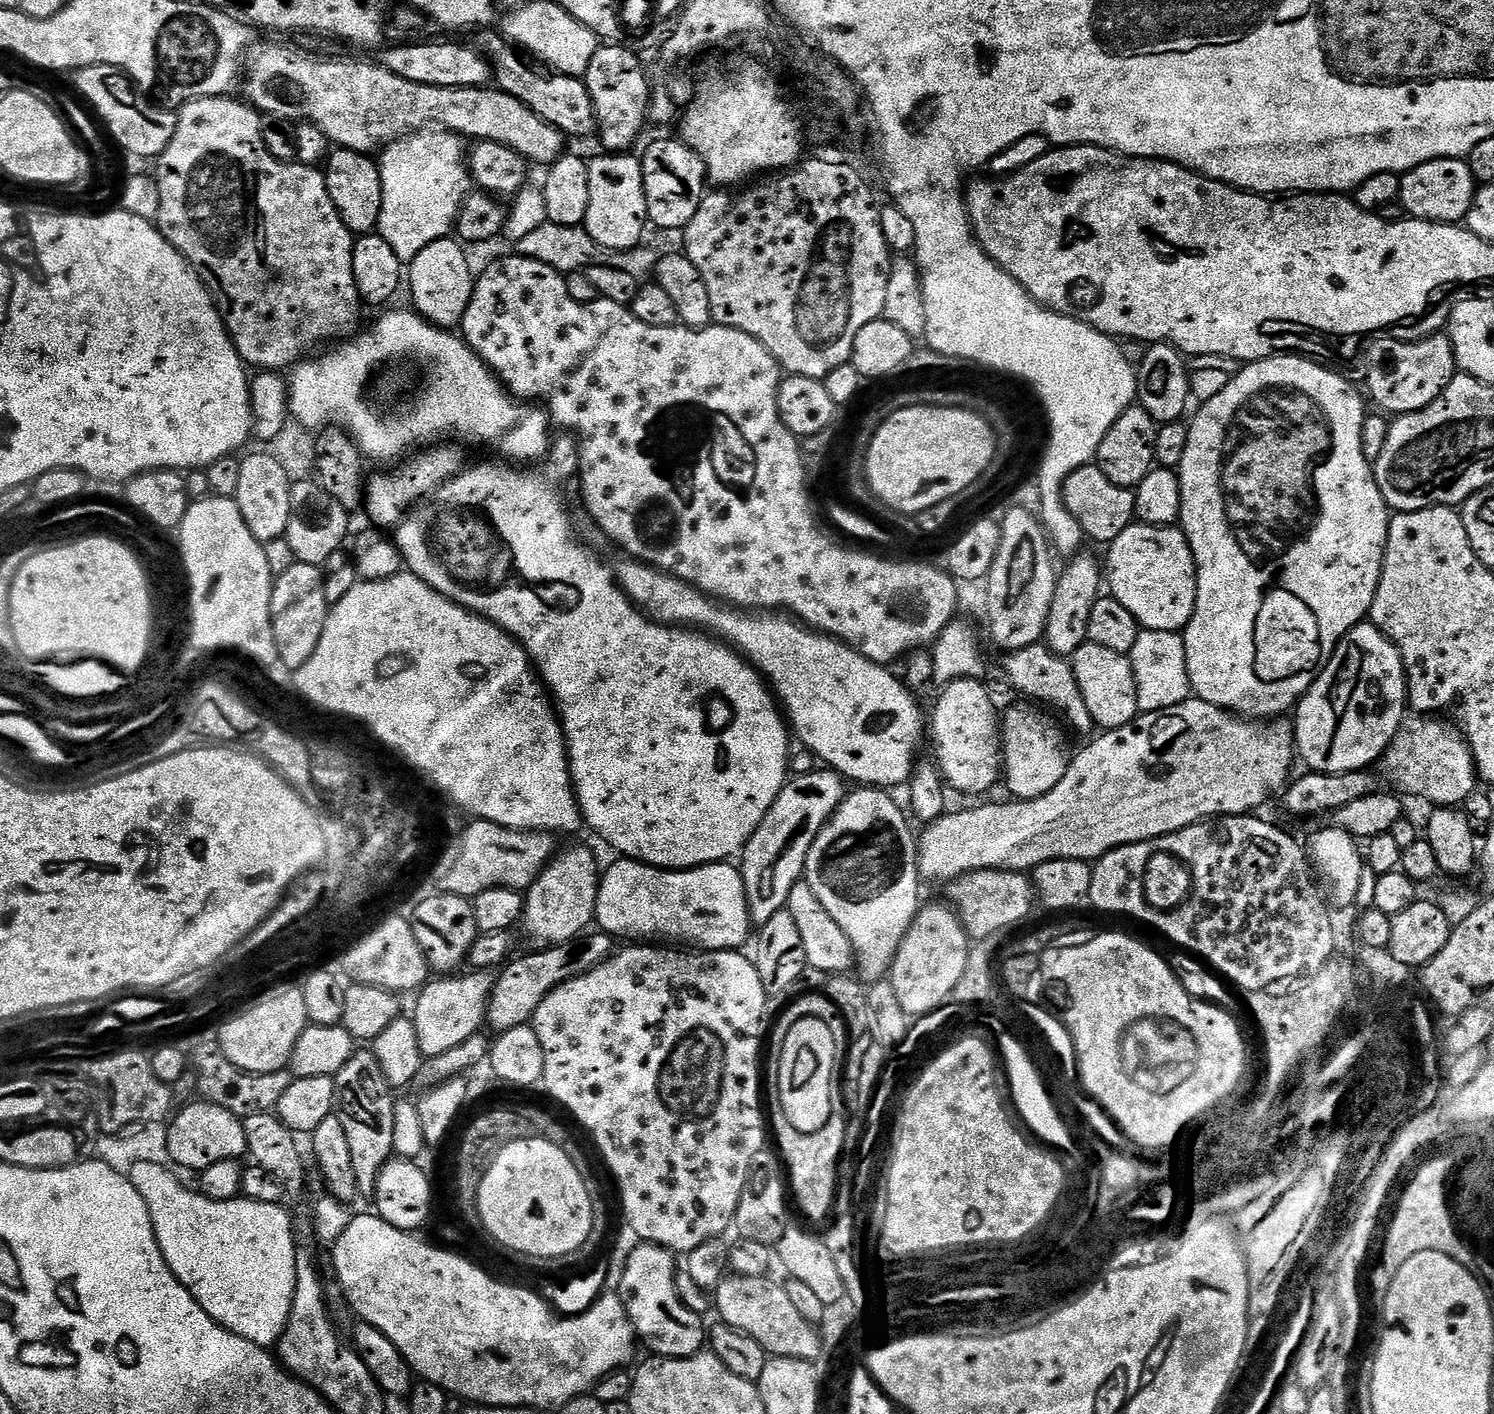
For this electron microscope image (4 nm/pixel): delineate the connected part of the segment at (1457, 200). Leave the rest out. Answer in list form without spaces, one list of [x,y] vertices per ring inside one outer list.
[[[1467,159],[1431,160],[1400,176],[1399,203],[1404,204],[1409,217],[1417,220],[1429,220],[1435,224],[1460,224],[1474,202],[1477,187]]]

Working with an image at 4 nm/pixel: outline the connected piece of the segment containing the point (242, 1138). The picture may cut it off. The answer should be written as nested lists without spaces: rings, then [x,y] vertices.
[[[203,1098],[179,1109],[171,1117],[167,1129],[169,1158],[176,1166],[181,1164],[184,1168],[203,1170],[214,1166],[214,1162],[240,1160],[248,1151],[243,1119],[222,1106],[208,1103]]]

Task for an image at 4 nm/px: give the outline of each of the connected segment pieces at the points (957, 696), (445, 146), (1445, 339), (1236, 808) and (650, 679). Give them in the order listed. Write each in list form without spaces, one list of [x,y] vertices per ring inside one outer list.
[[[965,678],[963,680],[956,680],[953,684],[943,685],[942,691],[944,692],[940,696],[940,701],[936,704],[936,709],[932,712],[932,724],[930,720],[930,732],[932,728],[932,744],[936,747],[936,756],[934,755],[934,763],[940,770],[940,775],[944,778],[944,783],[953,793],[965,792],[968,796],[980,796],[983,792],[988,792],[997,783],[998,785],[1002,780],[1002,716],[998,711],[996,713],[996,704],[988,697],[986,689],[980,685],[981,681],[976,678]]]
[[[421,130],[387,145],[379,153],[380,177],[382,178],[382,214],[378,234],[390,244],[401,262],[410,262],[430,242],[453,235],[456,215],[460,204],[470,191],[470,173],[466,163],[466,144],[461,137],[447,130]]]
[[[1437,334],[1435,336],[1425,336],[1423,340],[1409,340],[1409,339],[1398,339],[1398,340],[1373,340],[1371,343],[1367,345],[1366,348],[1366,356],[1368,352],[1368,392],[1367,395],[1370,397],[1372,395],[1372,400],[1377,404],[1380,409],[1385,413],[1392,412],[1391,414],[1403,414],[1405,412],[1417,412],[1418,410],[1422,410],[1426,406],[1430,406],[1444,393],[1446,390],[1446,386],[1450,381],[1452,381],[1453,376],[1457,375],[1458,369],[1456,366],[1456,355],[1454,354],[1454,350],[1452,349],[1451,339],[1447,335]]]
[[[1195,698],[1184,700],[1178,706],[1170,706],[1166,710],[1158,710],[1157,712],[1145,712],[1143,714],[1137,715],[1136,719],[1130,721],[1130,723],[1128,723],[1126,726],[1122,726],[1121,728],[1110,728],[1101,731],[1099,733],[1100,737],[1098,737],[1097,740],[1090,741],[1089,744],[1086,745],[1085,748],[1077,754],[1077,756],[1075,753],[1075,755],[1071,757],[1066,774],[1062,778],[1062,782],[1058,782],[1058,786],[1054,786],[1054,790],[1050,790],[1046,794],[1042,794],[1042,798],[1038,798],[1037,800],[1013,799],[1011,801],[1012,804],[984,804],[981,806],[981,808],[964,808],[961,810],[961,812],[949,810],[945,812],[944,815],[939,816],[939,818],[937,818],[934,823],[927,825],[927,827],[923,829],[924,833],[919,833],[918,847],[916,850],[916,864],[920,868],[920,879],[924,882],[928,882],[928,880],[941,880],[941,882],[946,882],[950,879],[956,879],[959,876],[963,876],[966,872],[977,872],[978,870],[986,870],[987,868],[990,870],[1002,870],[1004,872],[1027,873],[1029,870],[1035,870],[1039,864],[1045,864],[1051,860],[1086,860],[1089,862],[1095,862],[1099,860],[1101,856],[1106,855],[1108,852],[1113,852],[1113,850],[1116,848],[1121,848],[1127,844],[1137,844],[1143,840],[1153,840],[1159,836],[1168,836],[1172,832],[1177,832],[1183,828],[1189,828],[1191,824],[1198,824],[1202,820],[1207,820],[1209,818],[1215,818],[1218,816],[1243,816],[1245,814],[1255,813],[1257,811],[1256,807],[1258,807],[1259,804],[1264,804],[1267,802],[1268,795],[1270,795],[1271,792],[1277,791],[1276,793],[1279,793],[1281,789],[1283,789],[1285,785],[1289,783],[1290,775],[1288,776],[1288,771],[1290,771],[1292,768],[1292,756],[1294,760],[1294,728],[1293,725],[1289,723],[1289,721],[1288,724],[1286,721],[1287,719],[1280,718],[1275,722],[1251,722],[1246,718],[1241,718],[1231,712],[1227,712],[1224,708],[1214,706],[1210,702],[1206,702],[1205,700],[1197,700]]]
[[[440,446],[425,447],[423,451],[416,454],[421,454],[421,456],[413,455],[391,470],[377,471],[380,472],[377,476],[369,475],[366,480],[366,513],[368,512],[369,518],[373,520],[371,523],[375,525],[380,532],[390,534],[391,539],[395,541],[397,550],[399,550],[403,560],[403,567],[407,569],[407,571],[413,572],[418,578],[422,578],[422,582],[426,582],[434,590],[438,590],[438,594],[442,594],[447,600],[453,600],[453,602],[459,604],[460,607],[467,608],[470,612],[477,612],[480,616],[484,616],[490,622],[497,624],[504,632],[508,632],[511,636],[514,636],[516,641],[528,652],[529,660],[532,661],[535,671],[538,673],[545,689],[547,689],[551,699],[554,701],[554,707],[560,718],[560,727],[564,730],[564,743],[568,753],[568,767],[572,770],[572,787],[574,789],[575,798],[577,802],[580,803],[580,814],[583,823],[587,825],[587,827],[589,824],[610,847],[617,848],[617,850],[620,851],[617,853],[619,853],[621,857],[630,860],[639,860],[642,864],[652,864],[656,868],[671,868],[673,870],[701,868],[703,864],[719,864],[739,857],[741,853],[743,853],[745,846],[750,842],[754,830],[758,830],[758,826],[762,826],[762,818],[766,818],[770,806],[774,806],[778,794],[784,789],[785,784],[787,784],[790,779],[790,771],[788,772],[788,736],[790,740],[790,728],[786,723],[785,713],[782,711],[779,703],[774,699],[765,677],[761,676],[735,648],[725,644],[723,640],[703,630],[693,630],[688,626],[669,626],[659,623],[641,612],[640,609],[629,600],[624,589],[620,587],[613,569],[611,567],[607,568],[586,545],[579,544],[579,542],[576,541],[575,534],[572,533],[572,520],[568,517],[567,510],[564,509],[564,496],[560,493],[560,485],[571,481],[573,476],[564,474],[560,468],[551,468],[549,472],[546,472],[542,466],[528,466],[525,467],[528,469],[523,472],[523,470],[520,469],[523,467],[513,466],[508,462],[499,462],[500,464],[472,464],[469,468],[464,468],[467,466],[468,460],[458,449],[436,447]]]

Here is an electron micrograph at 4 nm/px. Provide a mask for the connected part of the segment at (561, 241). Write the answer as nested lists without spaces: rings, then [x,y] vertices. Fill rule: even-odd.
[[[543,224],[538,226],[531,234],[526,234],[526,238],[515,241],[515,251],[521,256],[529,256],[538,262],[546,262],[555,272],[567,274],[587,270],[594,266],[614,266],[614,270],[626,270],[626,274],[634,274],[638,278],[648,278],[656,271],[658,252],[647,246],[631,248],[625,252],[618,250],[606,250],[590,238],[587,230],[581,226],[558,226],[557,224]]]

